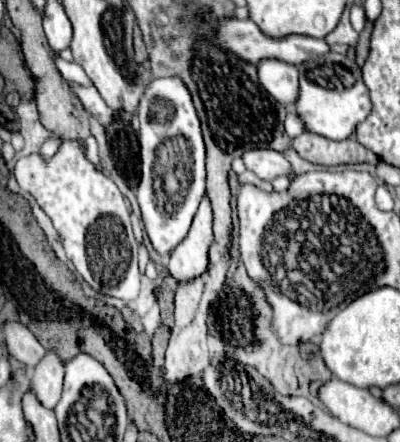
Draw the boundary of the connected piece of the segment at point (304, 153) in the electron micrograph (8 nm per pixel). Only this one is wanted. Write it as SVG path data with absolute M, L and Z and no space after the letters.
M303 132L301 136L293 138L291 146L297 150L301 158L307 162L319 164L319 166L337 166L337 164L357 164L357 162L369 162L377 164L379 158L363 148L357 140L347 138L341 142L333 142L329 138L317 136L315 132Z

